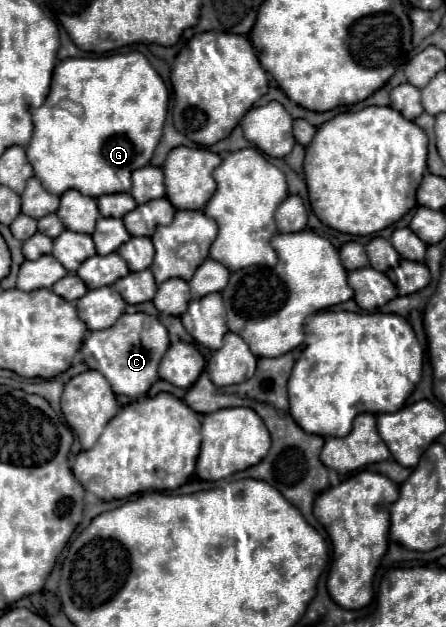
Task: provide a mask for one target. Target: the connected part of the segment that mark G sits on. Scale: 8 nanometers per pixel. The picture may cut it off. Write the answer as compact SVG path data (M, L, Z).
M139 51L59 61L53 71L47 101L43 107L31 109L35 125L33 139L23 147L35 177L41 179L41 185L53 195L63 195L67 189L77 189L89 197L129 191L131 173L149 165L161 139L168 103L169 91L165 91L163 79Z

